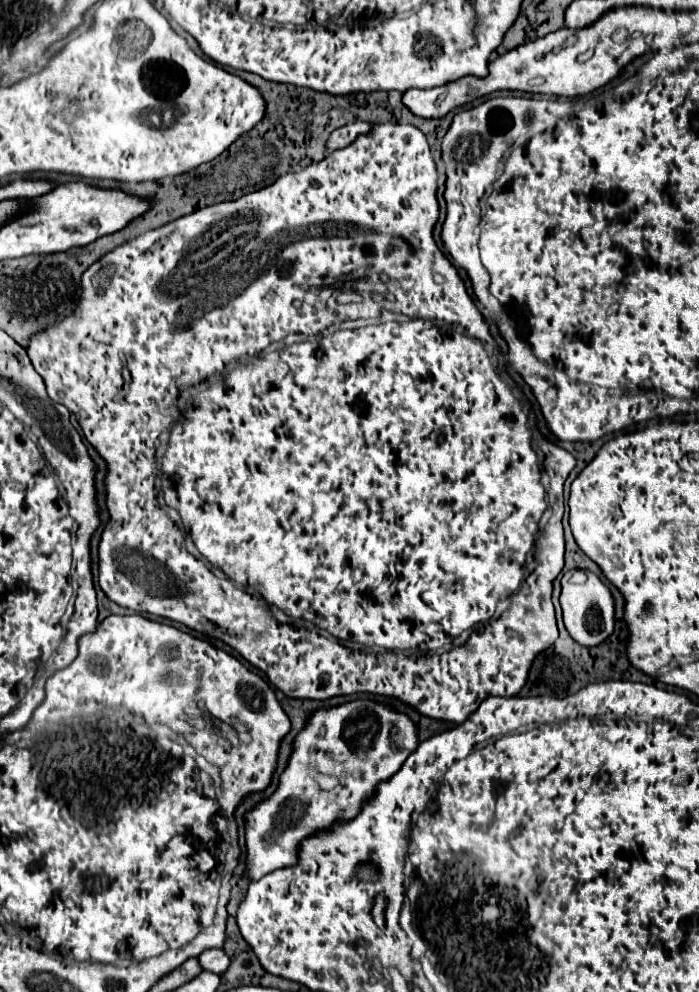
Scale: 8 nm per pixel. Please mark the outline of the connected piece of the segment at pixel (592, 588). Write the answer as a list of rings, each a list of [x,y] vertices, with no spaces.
[[[573,570],[565,572],[561,578],[561,608],[563,608],[563,622],[569,632],[569,636],[583,644],[585,648],[599,646],[603,640],[607,640],[615,626],[615,610],[613,610],[613,598],[609,588],[601,582],[599,576],[587,570]]]

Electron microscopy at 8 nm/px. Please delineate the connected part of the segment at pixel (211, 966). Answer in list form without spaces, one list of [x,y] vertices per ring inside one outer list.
[[[205,950],[203,956],[199,956],[199,962],[203,966],[203,970],[215,972],[215,974],[223,974],[229,968],[229,958],[223,950]]]

